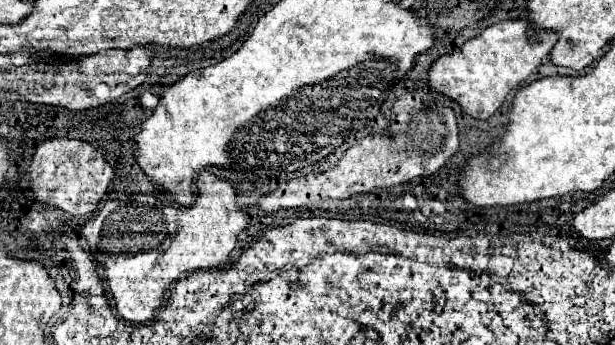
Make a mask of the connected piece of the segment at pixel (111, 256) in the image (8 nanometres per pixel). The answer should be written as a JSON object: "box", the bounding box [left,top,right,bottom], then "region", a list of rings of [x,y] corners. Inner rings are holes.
{"box":[81,171,247,323],"region":[[[205,171],[195,183],[193,195],[195,199],[191,199],[189,205],[173,205],[165,209],[107,201],[97,217],[87,221],[81,229],[81,237],[87,239],[93,261],[103,269],[115,309],[125,321],[145,323],[153,319],[167,289],[181,275],[211,269],[231,259],[237,235],[247,227],[245,213],[235,205],[237,195],[233,185],[215,179]],[[103,243],[127,243],[129,247],[103,247]],[[143,243],[157,243],[157,247],[145,247]]]}

